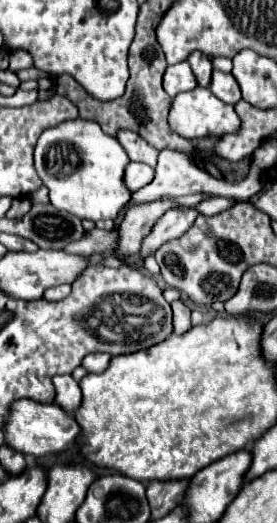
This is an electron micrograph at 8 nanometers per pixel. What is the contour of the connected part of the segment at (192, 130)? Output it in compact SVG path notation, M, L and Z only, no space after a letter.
M197 87L189 93L177 95L171 105L169 113L169 125L173 127L175 133L185 135L187 139L201 139L201 137L221 137L221 135L231 135L233 131L241 129L241 119L237 119L235 107L223 103L221 99L215 99L215 95L209 89Z

